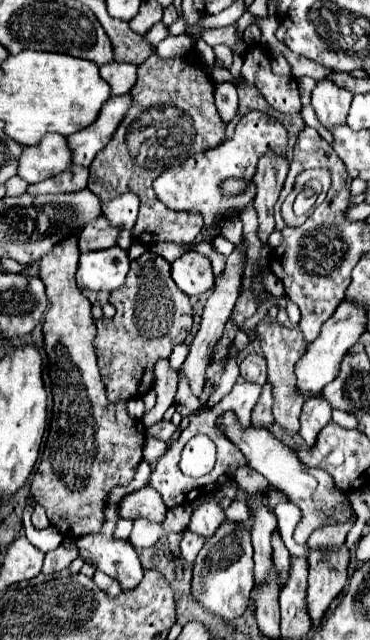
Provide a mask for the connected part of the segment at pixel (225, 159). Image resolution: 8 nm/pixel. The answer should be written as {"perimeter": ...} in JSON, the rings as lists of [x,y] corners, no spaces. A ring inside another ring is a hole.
{"perimeter":[[[250,111],[238,121],[236,131],[228,141],[224,141],[222,145],[218,145],[214,149],[208,149],[204,153],[192,155],[180,167],[172,167],[172,169],[160,173],[160,177],[156,177],[156,181],[154,181],[156,197],[166,207],[170,207],[174,211],[176,209],[196,209],[196,211],[200,211],[202,217],[204,217],[204,225],[212,227],[214,223],[220,223],[232,211],[242,213],[244,207],[254,201],[256,185],[252,183],[252,177],[256,173],[260,157],[264,157],[268,151],[274,153],[274,155],[284,155],[286,145],[288,145],[288,131],[284,129],[284,125],[280,121],[276,121],[268,113]],[[228,177],[248,179],[250,185],[242,195],[226,199],[226,197],[220,195],[220,183]]]}

